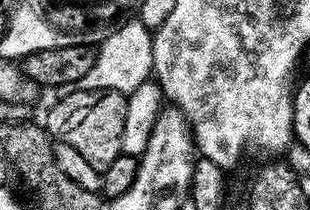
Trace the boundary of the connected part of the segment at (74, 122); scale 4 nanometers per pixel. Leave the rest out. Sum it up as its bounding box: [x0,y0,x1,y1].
[46,89,128,173]

